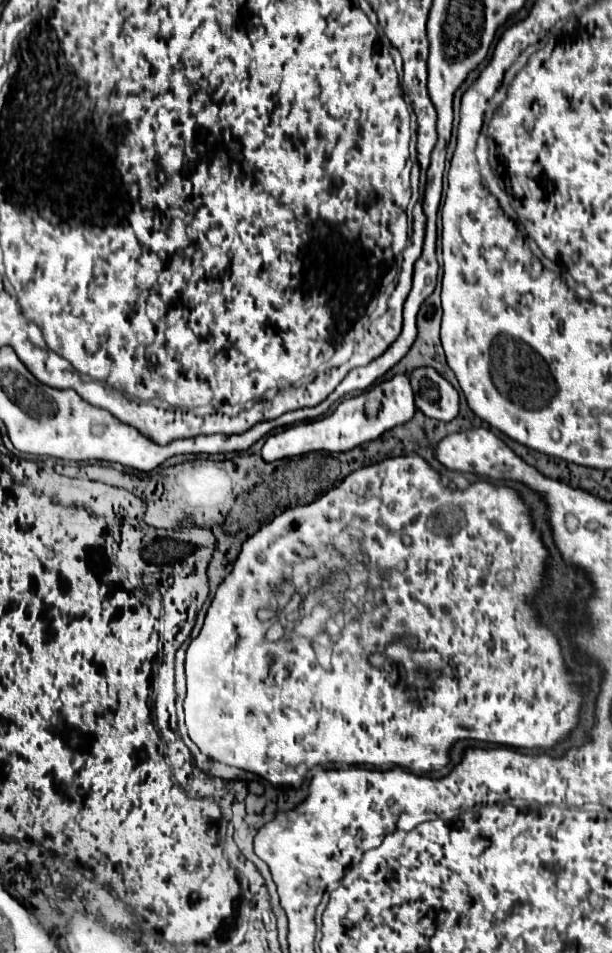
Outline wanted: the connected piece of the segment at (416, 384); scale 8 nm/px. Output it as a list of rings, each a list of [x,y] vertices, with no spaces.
[[[417,367],[409,373],[415,405],[427,417],[439,421],[451,421],[459,411],[457,389],[435,369]]]

